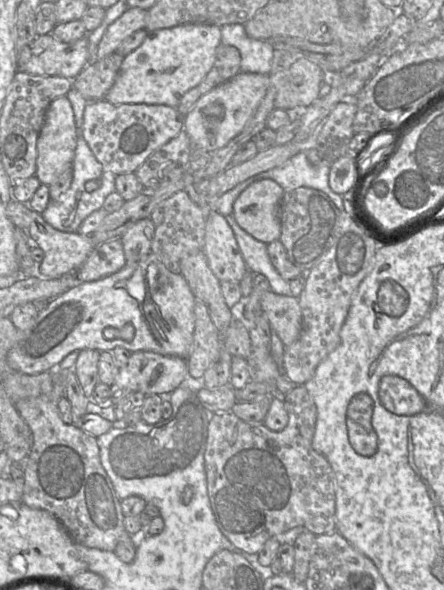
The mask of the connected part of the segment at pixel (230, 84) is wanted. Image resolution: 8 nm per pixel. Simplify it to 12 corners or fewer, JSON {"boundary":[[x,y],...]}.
{"boundary":[[239,72],[185,115],[192,147],[213,152],[255,114],[269,75]]}

